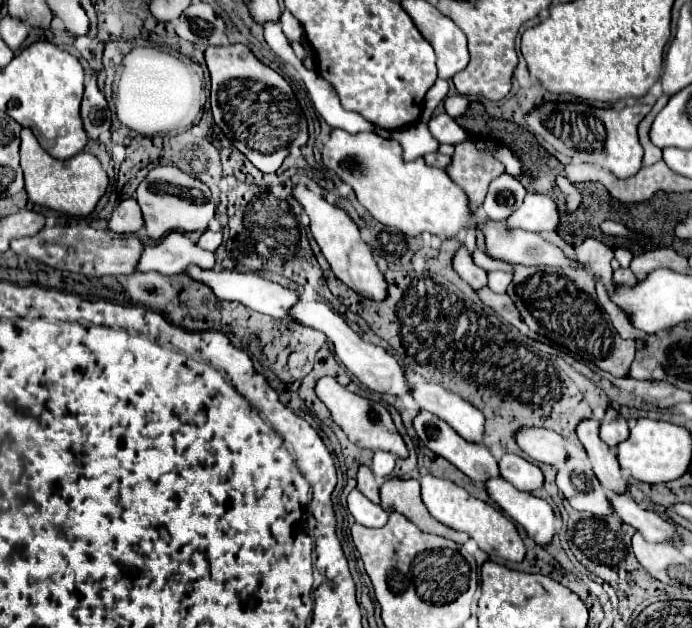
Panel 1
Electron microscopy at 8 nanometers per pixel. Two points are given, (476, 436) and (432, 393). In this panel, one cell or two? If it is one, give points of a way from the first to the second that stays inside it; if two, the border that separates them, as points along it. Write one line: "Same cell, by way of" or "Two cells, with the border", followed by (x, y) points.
Same cell, by way of (458, 413)

